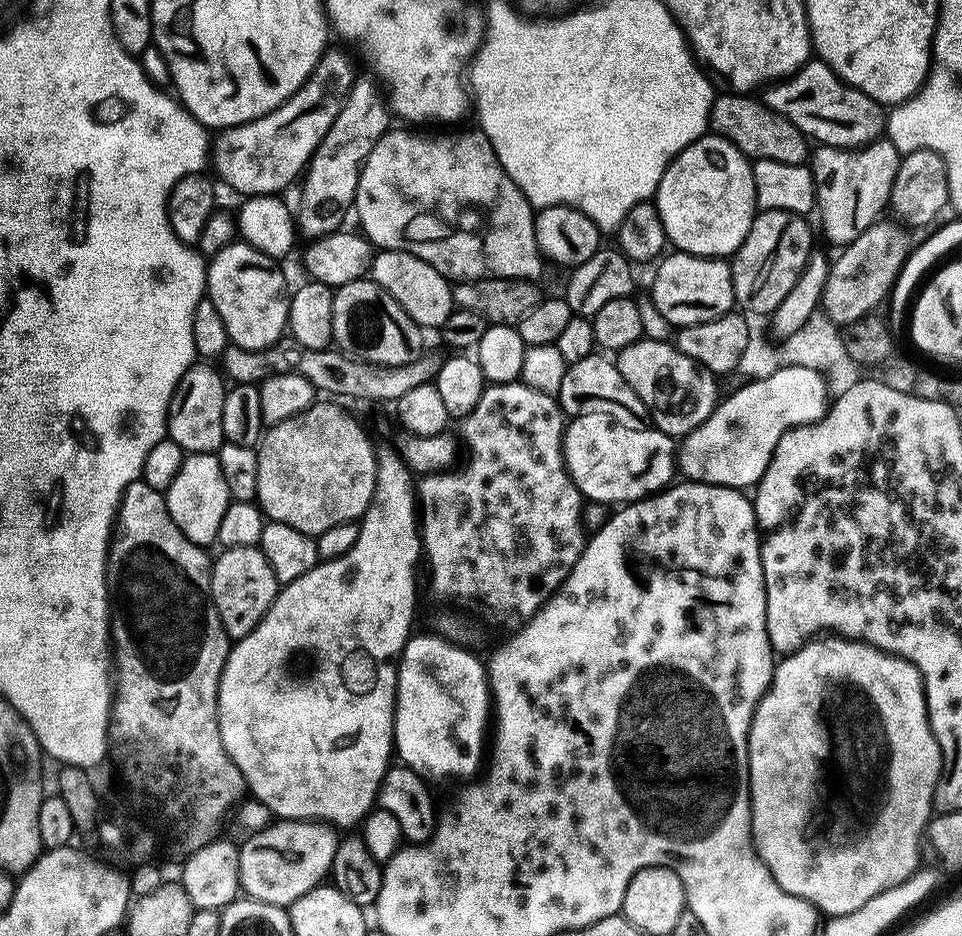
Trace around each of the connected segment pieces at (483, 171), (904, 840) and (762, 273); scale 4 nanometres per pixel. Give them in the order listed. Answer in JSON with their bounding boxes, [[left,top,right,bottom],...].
[[354,127,546,282],[748,634,942,917],[730,210,814,317]]

